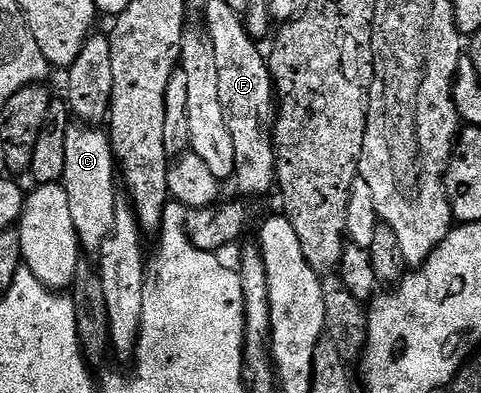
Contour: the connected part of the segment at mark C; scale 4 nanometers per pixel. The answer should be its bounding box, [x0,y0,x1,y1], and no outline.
[60,123,117,254]

